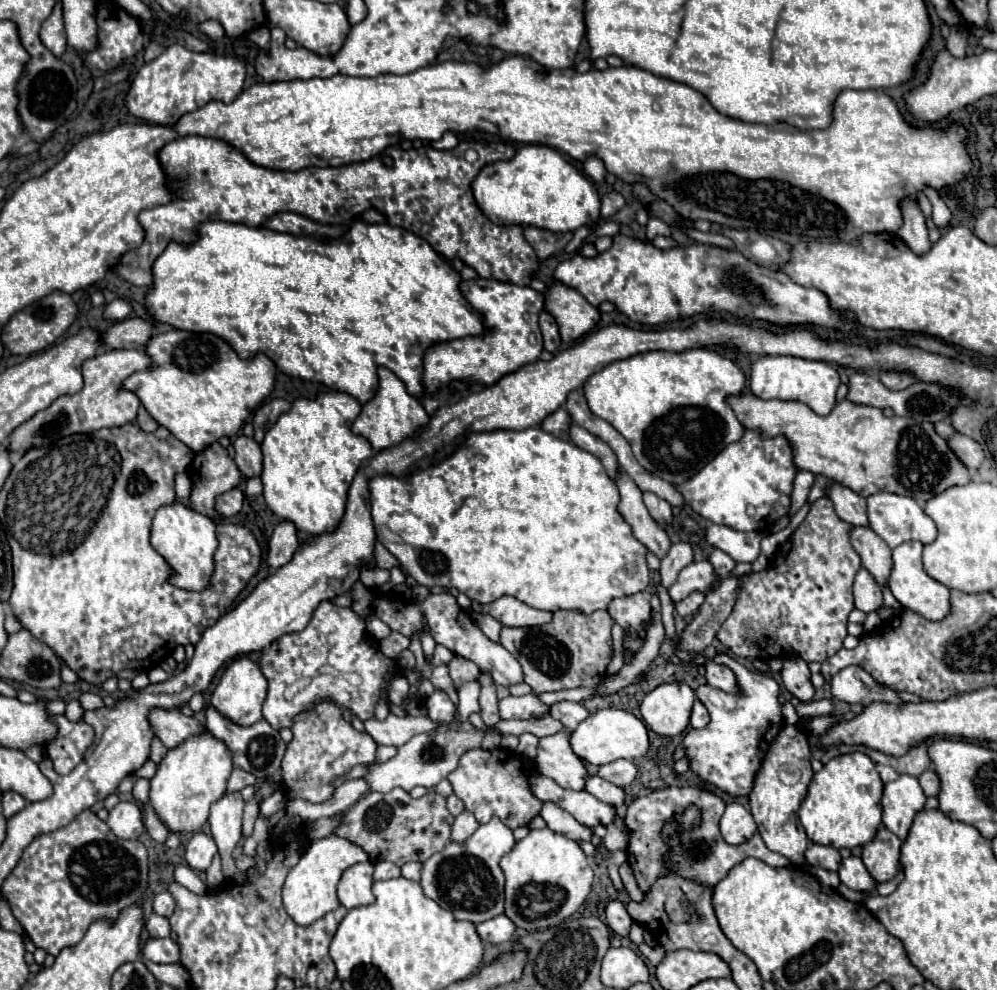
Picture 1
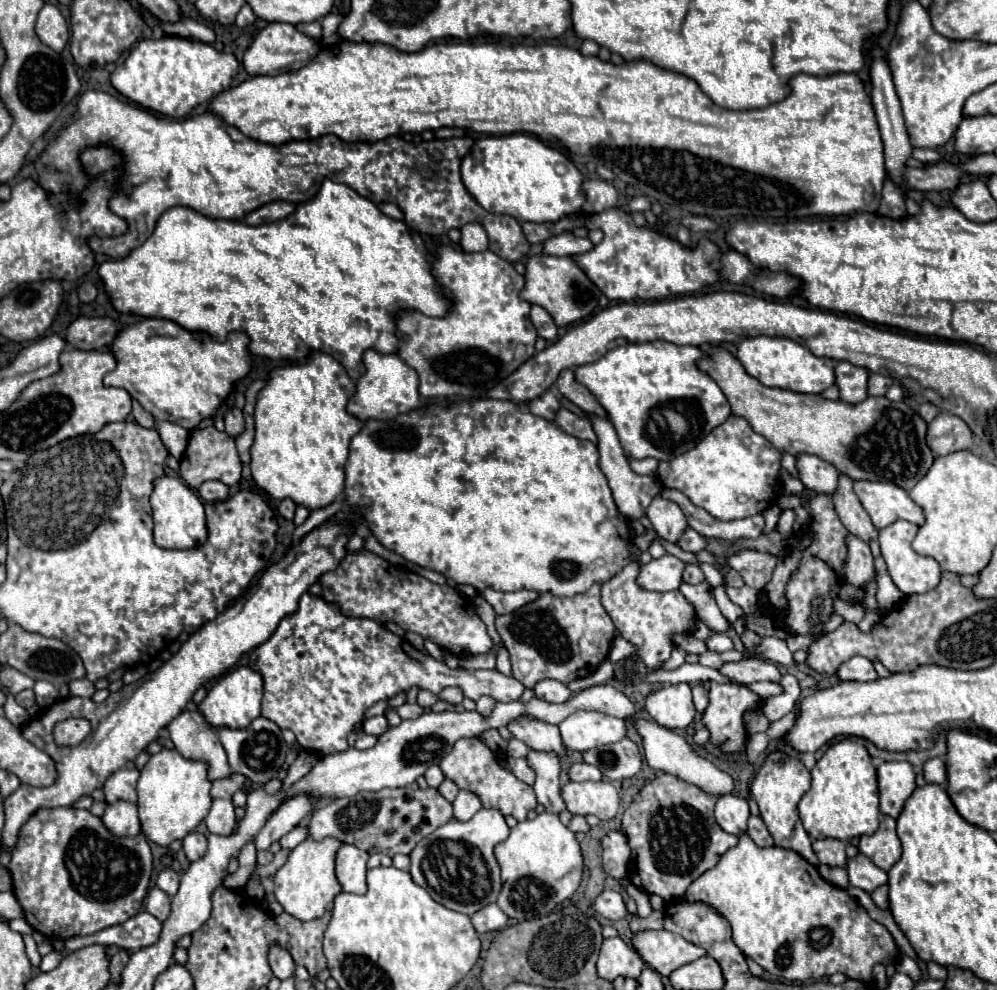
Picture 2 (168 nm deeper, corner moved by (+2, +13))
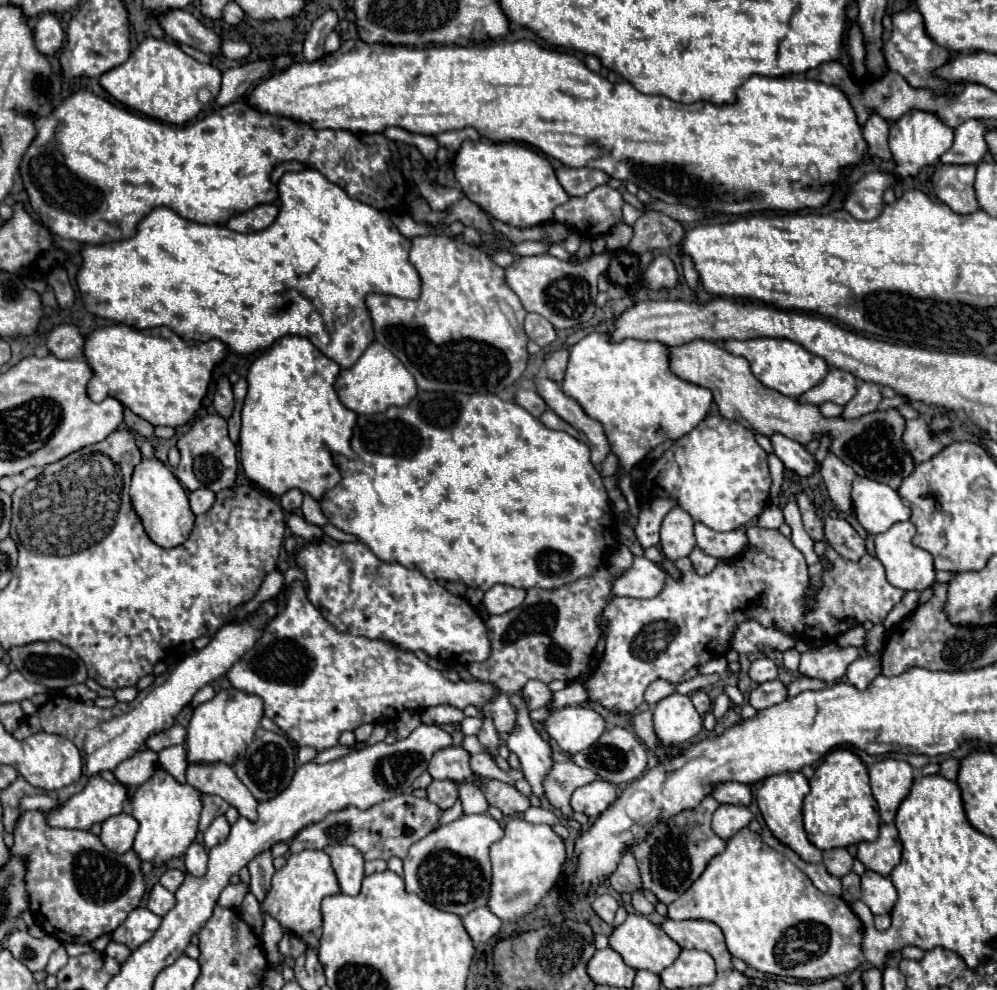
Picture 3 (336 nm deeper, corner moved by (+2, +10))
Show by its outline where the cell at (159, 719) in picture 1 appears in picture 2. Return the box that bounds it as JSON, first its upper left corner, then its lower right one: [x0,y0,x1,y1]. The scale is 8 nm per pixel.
[166,711,232,781]

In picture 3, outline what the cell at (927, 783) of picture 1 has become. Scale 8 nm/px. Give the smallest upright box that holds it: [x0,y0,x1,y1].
[940,758,960,780]

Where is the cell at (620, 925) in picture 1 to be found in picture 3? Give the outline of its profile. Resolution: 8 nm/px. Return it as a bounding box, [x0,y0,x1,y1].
[592,894,618,926]

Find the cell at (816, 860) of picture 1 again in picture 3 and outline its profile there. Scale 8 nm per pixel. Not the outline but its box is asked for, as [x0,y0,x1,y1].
[824,848,854,878]

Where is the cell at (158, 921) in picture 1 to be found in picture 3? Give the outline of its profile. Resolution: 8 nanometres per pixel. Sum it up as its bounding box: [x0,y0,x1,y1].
[148,884,176,916]

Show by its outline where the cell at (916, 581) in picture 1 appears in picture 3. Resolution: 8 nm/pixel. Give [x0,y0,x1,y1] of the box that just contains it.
[876,522,934,590]

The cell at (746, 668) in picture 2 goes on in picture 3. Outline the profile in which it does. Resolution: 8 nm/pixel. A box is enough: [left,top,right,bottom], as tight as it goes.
[750,658,778,684]

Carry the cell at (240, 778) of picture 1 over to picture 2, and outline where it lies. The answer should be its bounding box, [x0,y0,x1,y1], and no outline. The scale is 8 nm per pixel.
[210,773,246,799]

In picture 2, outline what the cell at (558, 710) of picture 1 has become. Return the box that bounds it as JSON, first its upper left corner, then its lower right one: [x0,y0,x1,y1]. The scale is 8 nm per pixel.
[536,679,572,703]

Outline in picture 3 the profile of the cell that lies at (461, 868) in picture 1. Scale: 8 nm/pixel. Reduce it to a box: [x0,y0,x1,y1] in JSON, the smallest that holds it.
[404,814,502,916]

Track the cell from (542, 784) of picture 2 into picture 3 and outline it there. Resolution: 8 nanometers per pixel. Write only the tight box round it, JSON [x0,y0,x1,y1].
[506,694,552,798]

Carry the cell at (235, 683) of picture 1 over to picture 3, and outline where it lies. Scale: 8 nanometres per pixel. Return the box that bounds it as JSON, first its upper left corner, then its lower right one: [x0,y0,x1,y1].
[188,688,262,766]

